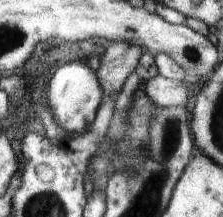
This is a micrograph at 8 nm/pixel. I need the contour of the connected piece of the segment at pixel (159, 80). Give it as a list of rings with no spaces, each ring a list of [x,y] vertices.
[[[159,74],[147,80],[146,91],[157,108],[179,107],[187,103],[187,83]]]

